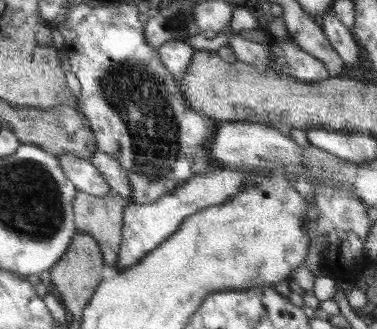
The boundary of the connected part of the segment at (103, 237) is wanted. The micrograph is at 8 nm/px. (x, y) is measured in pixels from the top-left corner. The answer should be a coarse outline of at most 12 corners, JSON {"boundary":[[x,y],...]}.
{"boundary":[[79,191],[77,230],[99,242],[112,272],[123,244],[123,198]]}

